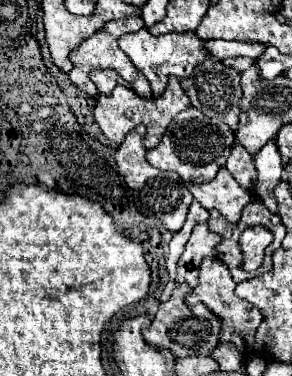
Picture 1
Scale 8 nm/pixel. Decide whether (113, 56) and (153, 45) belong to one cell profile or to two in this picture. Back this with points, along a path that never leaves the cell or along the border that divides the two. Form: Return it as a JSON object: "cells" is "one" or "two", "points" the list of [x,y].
{"cells":"two","points":[[145,27],[140,31],[120,36],[118,38],[118,46],[132,61],[132,64],[145,76],[145,79],[148,80],[152,87],[154,98]]}

